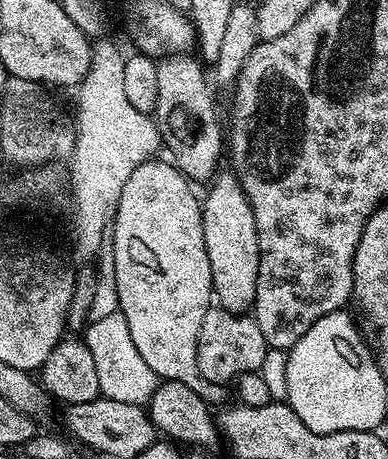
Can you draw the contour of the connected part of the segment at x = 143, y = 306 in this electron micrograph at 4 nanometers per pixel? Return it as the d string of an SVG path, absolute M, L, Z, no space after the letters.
M156 157L153 159L146 159L144 163L136 163L127 172L127 180L125 185L121 189L121 201L117 205L115 214L113 216L113 231L115 227L115 295L119 298L119 303L117 303L118 310L122 311L125 321L129 321L129 333L133 337L133 345L137 345L137 353L141 353L142 359L145 360L145 365L149 365L149 369L153 369L153 373L159 376L160 380L163 381L181 381L182 383L188 383L193 381L199 375L199 370L197 369L197 333L201 329L201 321L205 318L205 313L213 305L213 292L211 289L211 266L209 265L209 253L205 253L205 233L203 232L203 208L201 206L200 196L195 196L196 189L193 186L192 181L186 178L175 167L174 163L171 161L166 161L162 163L162 158Z

